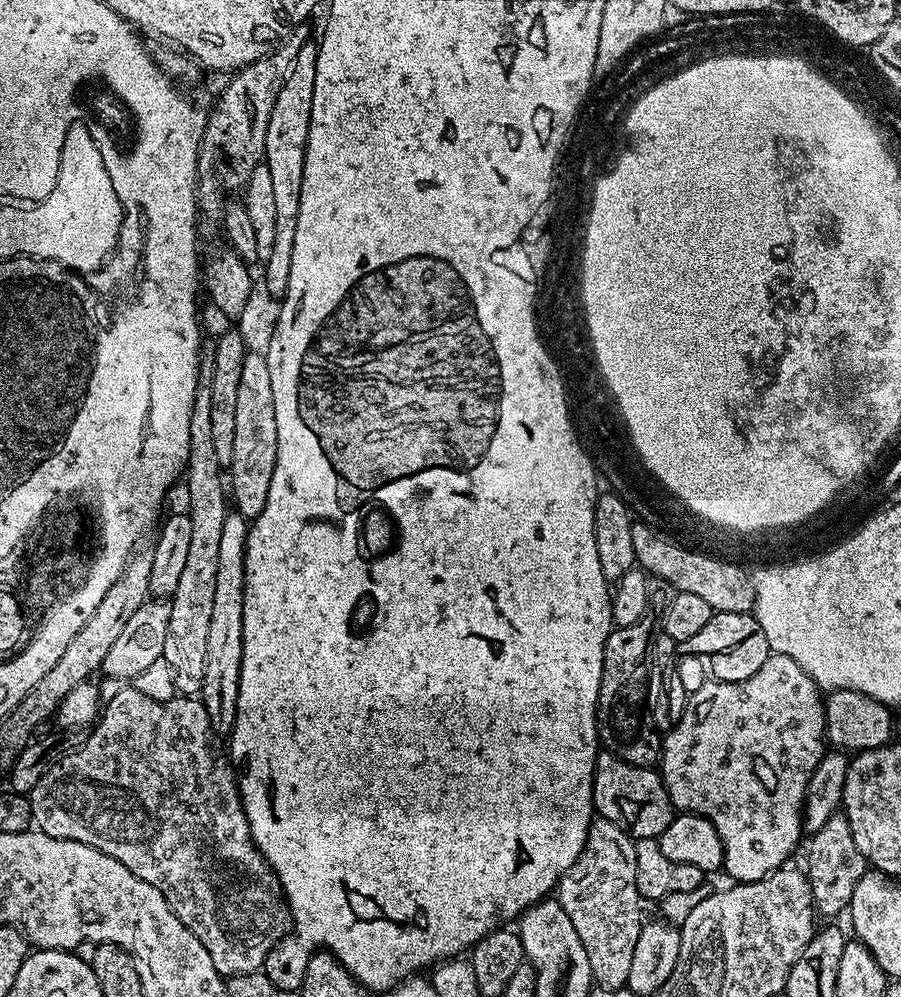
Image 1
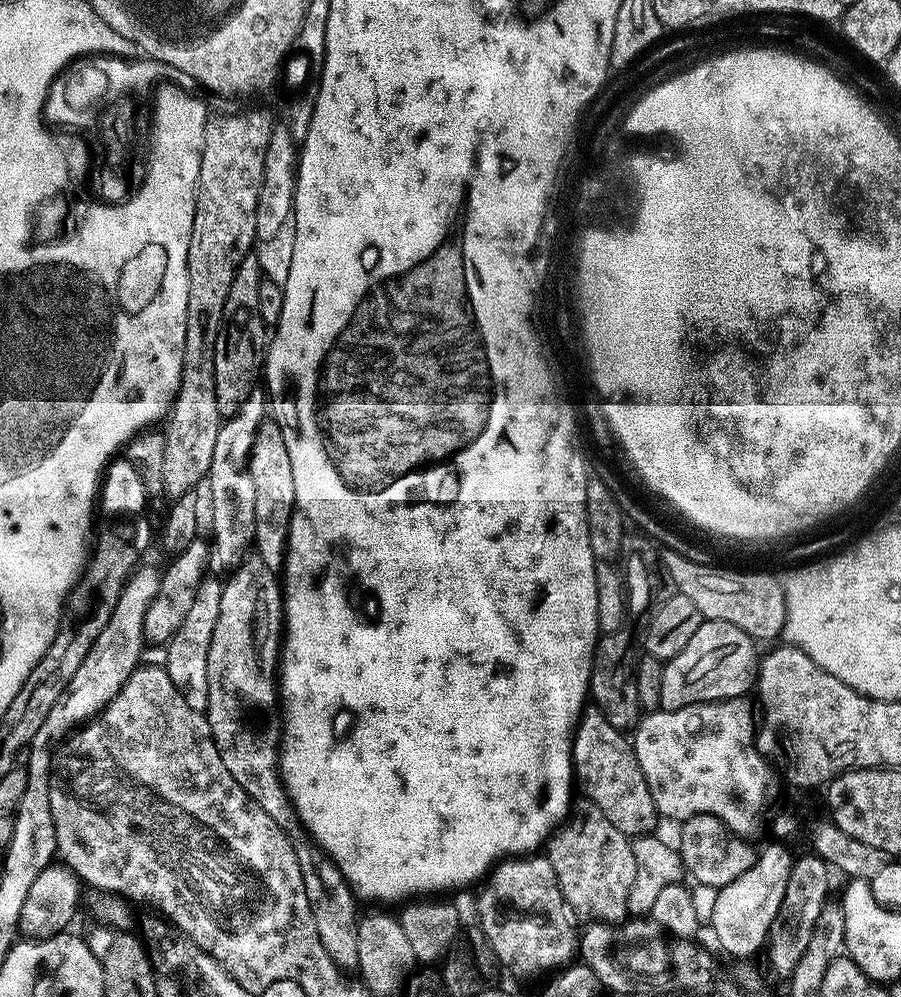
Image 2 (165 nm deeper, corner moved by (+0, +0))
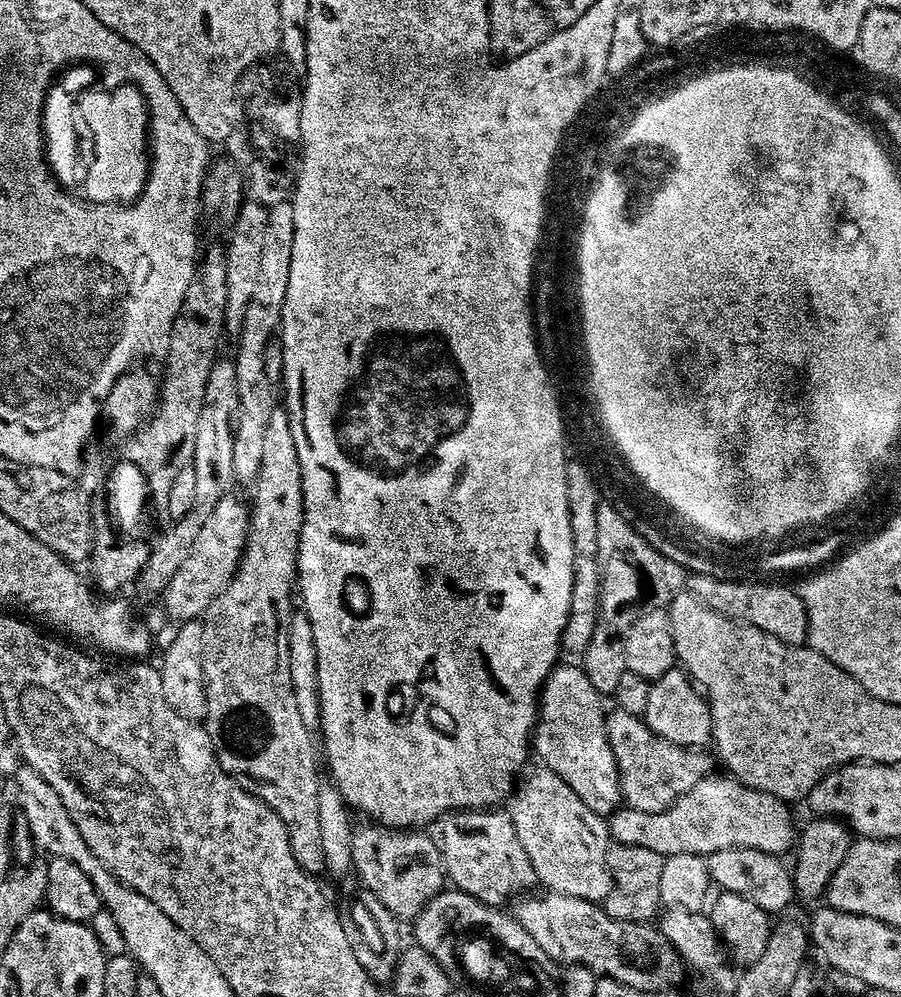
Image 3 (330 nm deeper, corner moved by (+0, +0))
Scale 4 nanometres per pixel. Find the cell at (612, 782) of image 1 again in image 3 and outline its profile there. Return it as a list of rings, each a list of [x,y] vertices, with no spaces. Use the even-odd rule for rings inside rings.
[[[561,663],[553,668],[552,673],[544,681],[543,689],[538,697],[538,715],[534,725],[534,752],[540,755],[539,763],[549,768],[590,810],[608,818],[617,808],[621,807],[620,775],[614,758],[614,750],[608,741],[608,725],[606,723],[606,707],[601,693],[590,686],[590,678],[586,678],[583,667]]]

